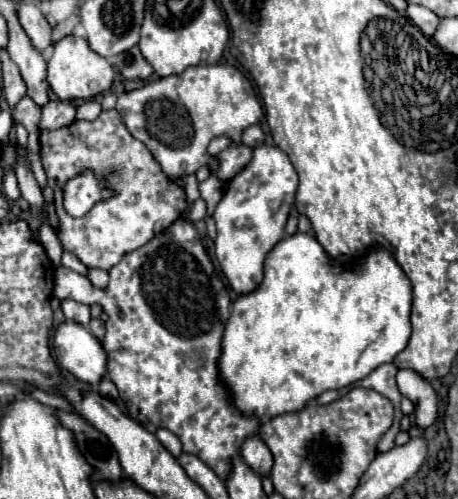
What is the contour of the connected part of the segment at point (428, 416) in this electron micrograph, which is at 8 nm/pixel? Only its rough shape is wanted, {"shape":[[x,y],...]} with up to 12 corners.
{"shape":[[399,369],[399,391],[415,403],[417,425],[433,425],[437,395],[413,369]]}

